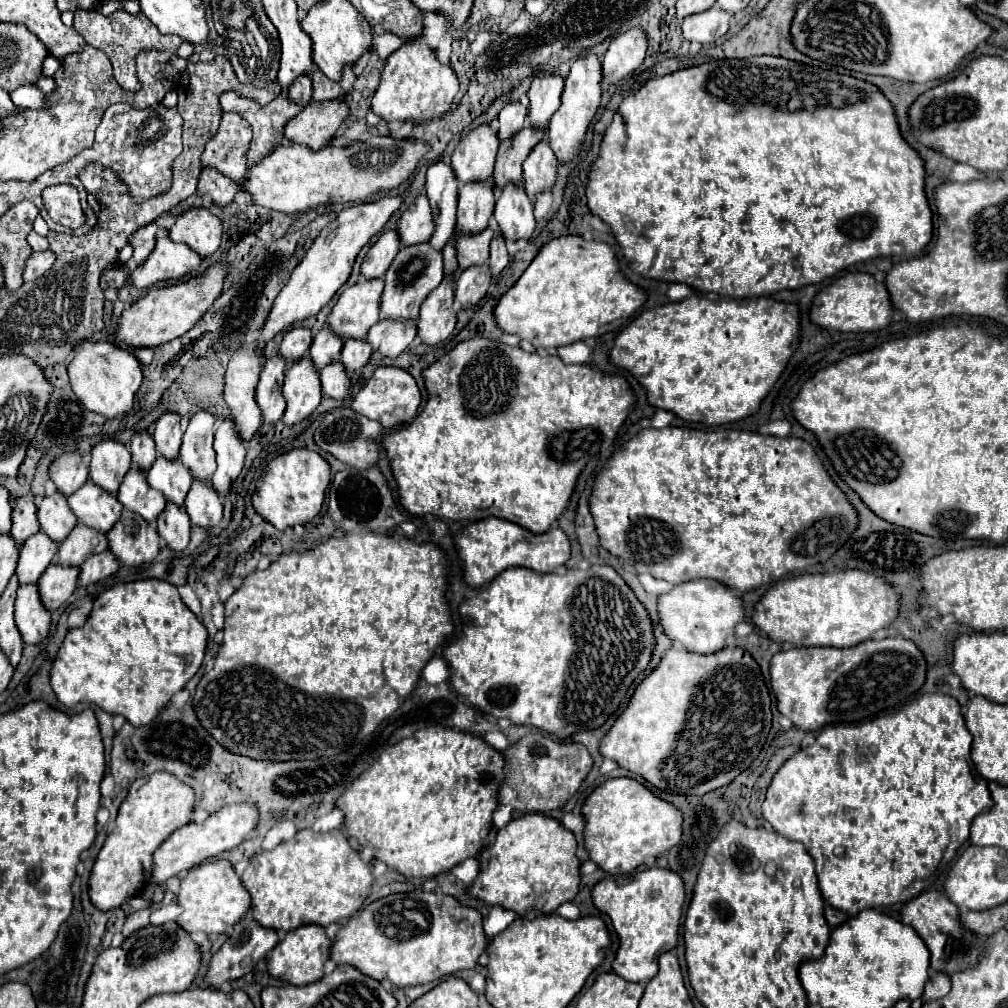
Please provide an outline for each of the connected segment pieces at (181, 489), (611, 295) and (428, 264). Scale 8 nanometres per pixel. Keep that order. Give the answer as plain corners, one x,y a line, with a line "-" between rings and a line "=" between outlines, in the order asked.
156,457
146,477
154,489
162,491
168,501
174,501
180,507
194,481
190,469
182,461
178,461
178,459
168,461
166,457
=
566,235
548,241
538,251
522,277
498,299
498,305
494,307
494,319
504,333
518,335
520,339
530,341
536,349
552,349
574,341
600,337
608,331
618,331
642,307
644,301
646,293
628,283
620,273
618,259
610,245
598,241
584,241
576,235
=
428,241
402,247
396,259
392,261
390,269
386,271
386,287
382,293
380,311
382,317
388,319
418,319
418,309
426,295
440,285
444,279
444,263
442,263
442,251
434,249

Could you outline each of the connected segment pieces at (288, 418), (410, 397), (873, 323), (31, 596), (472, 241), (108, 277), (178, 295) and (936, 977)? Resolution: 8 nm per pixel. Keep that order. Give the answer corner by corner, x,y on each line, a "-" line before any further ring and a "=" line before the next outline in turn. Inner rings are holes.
308,355
288,367
284,379
284,399
286,411
282,421
286,425
306,419
320,405
320,375
=
378,367
370,381
356,393
356,397
350,403
350,409
364,417
370,417
372,421
378,421
386,429
392,429
410,423
412,417
416,417
420,399
420,389
410,373
398,367
=
846,273
838,277
834,283
824,287
812,301
810,321
822,329
836,331
878,331
892,321
894,307
890,303
890,295
884,283
874,281
868,273
=
36,583
18,587
16,625
24,643
40,643
50,631
50,611
42,605
=
484,229
482,233
476,235
458,235
454,239
454,247
456,247
456,261
458,261
458,269
464,271
472,265
484,265
488,261
488,245
492,241
492,229
=
112,267
112,269
104,271
102,273
102,279
100,279
102,281
102,289
106,289
108,285
114,285
114,287
126,285
128,275
130,275
130,271
126,267
=
218,261
208,267
202,275
196,275
184,283
176,283
170,287
156,287
150,289
144,297
140,297
128,311
120,317
120,327
116,331
116,343
126,343
130,347
148,347
148,345
162,345
168,343
186,331
190,331
202,315
212,307
224,287
224,279
228,275
228,263
=
932,973
930,979
926,981
922,999
924,1001
932,1001
932,999
940,999
950,991
950,977
946,973

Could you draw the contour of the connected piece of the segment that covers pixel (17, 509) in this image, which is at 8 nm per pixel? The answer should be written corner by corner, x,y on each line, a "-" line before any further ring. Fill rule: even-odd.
18,497
14,499
14,509
12,509
12,537
16,539
18,545
22,545
22,541
26,541
30,535
34,535
40,525
36,519
36,503
34,497

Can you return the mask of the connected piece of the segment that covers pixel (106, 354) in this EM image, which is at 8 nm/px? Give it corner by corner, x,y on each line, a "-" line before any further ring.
78,341
74,345
74,359
68,365
70,385
76,397
94,413
100,413
108,419
126,415
132,409
134,395
140,389
142,373
140,373
140,361
126,349
116,347
106,341

